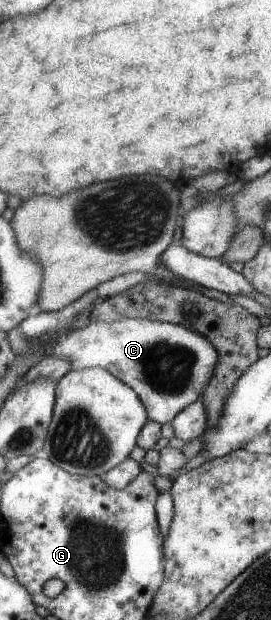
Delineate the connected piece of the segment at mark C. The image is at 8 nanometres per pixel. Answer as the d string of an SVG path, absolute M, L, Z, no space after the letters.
M121 318L109 323L90 323L50 339L43 348L44 356L53 356L68 361L72 369L100 367L126 383L141 400L147 410L147 418L159 425L174 418L185 406L201 395L211 379L216 359L216 349L201 334L186 327L162 321Z

